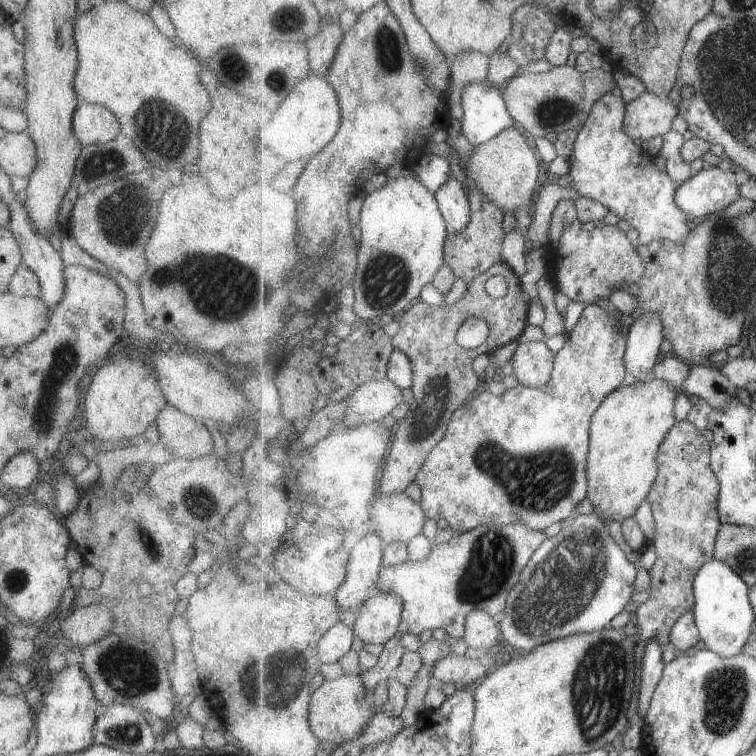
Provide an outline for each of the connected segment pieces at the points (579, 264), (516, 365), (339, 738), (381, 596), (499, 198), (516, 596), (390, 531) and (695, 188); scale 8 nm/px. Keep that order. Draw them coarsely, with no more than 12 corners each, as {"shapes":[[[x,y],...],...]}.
{"shapes":[[[575,219],[546,269],[586,306],[641,280],[646,264],[616,224]],[[545,340],[520,344],[511,363],[519,384],[551,380],[556,352]],[[362,675],[327,679],[313,694],[311,726],[337,746],[373,718]],[[377,593],[360,608],[353,629],[365,643],[400,632],[404,600]],[[519,126],[457,159],[506,213],[533,209],[541,165]],[[597,512],[545,540],[509,593],[502,642],[597,632],[637,566]],[[405,492],[377,496],[373,530],[385,544],[411,542],[428,519]],[[726,163],[703,167],[676,192],[694,221],[721,214],[742,183]]]}

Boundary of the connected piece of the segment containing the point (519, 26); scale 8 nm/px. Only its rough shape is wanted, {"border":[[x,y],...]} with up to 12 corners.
{"border":[[535,5],[513,14],[509,56],[522,68],[544,58],[558,29]]}

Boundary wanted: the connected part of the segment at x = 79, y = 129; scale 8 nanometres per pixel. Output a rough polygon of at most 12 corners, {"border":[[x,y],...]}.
{"border":[[81,97],[71,117],[83,145],[106,143],[120,132],[104,106]]}

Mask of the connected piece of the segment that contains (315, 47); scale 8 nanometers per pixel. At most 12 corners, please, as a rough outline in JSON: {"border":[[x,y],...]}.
{"border":[[325,25],[307,41],[312,74],[325,76],[344,35]]}

